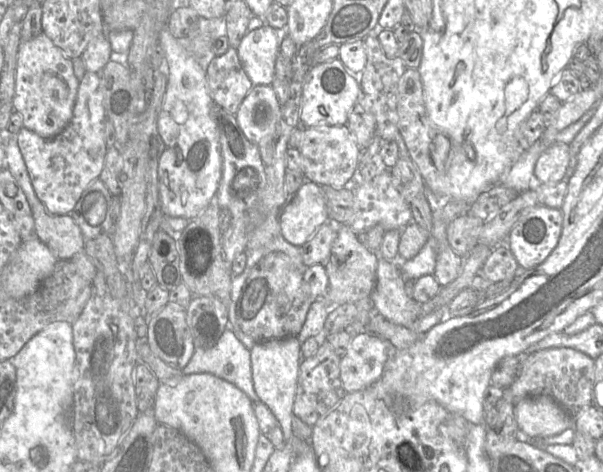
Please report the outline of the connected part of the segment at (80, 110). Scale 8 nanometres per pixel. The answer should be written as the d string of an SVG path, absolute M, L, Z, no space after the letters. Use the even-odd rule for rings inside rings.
M86 71L79 81L72 118L59 134L43 138L24 127L17 134L18 145L35 194L52 214L68 215L84 190L99 178L107 152L105 119L100 73Z

